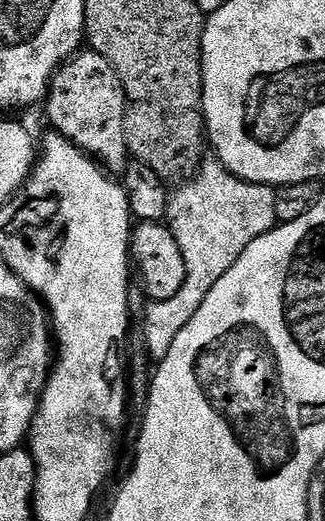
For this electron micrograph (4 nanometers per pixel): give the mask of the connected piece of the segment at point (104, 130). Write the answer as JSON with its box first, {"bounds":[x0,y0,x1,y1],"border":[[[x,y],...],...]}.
{"bounds":[46,48,129,175],"border":[[[87,48],[76,54],[70,62],[60,66],[54,80],[51,81],[51,89],[47,91],[46,106],[47,118],[51,121],[50,129],[54,133],[69,139],[87,157],[94,158],[108,175],[122,175],[129,161],[127,137],[125,136],[127,93],[123,91],[123,85],[117,72],[109,64],[109,60],[105,60],[105,56],[96,54],[94,50]]]}

